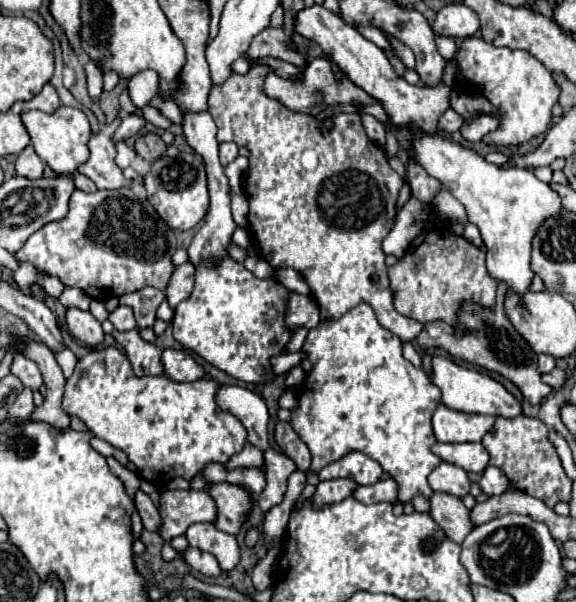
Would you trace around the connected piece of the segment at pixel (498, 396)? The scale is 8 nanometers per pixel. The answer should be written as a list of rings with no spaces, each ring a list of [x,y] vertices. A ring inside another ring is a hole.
[[[434,356],[432,364],[434,364],[432,382],[442,390],[442,402],[448,408],[460,410],[460,412],[502,416],[502,418],[516,418],[516,416],[522,414],[522,402],[516,396],[512,396],[500,382],[490,378],[488,374],[458,366],[456,362],[452,362],[452,360],[444,358],[444,356]]]

